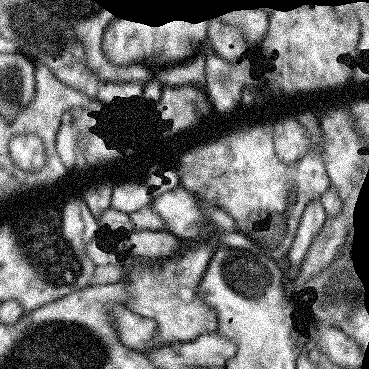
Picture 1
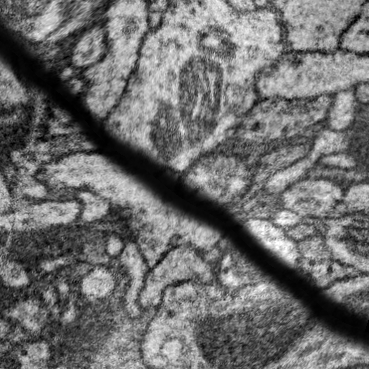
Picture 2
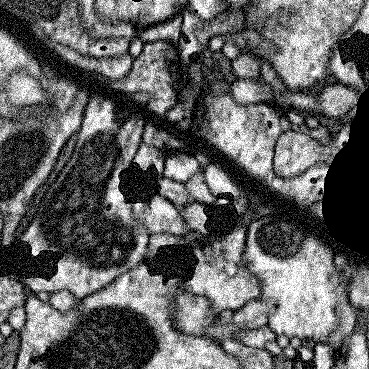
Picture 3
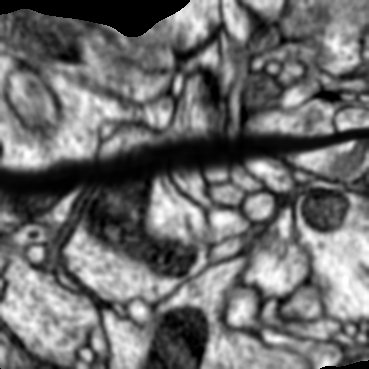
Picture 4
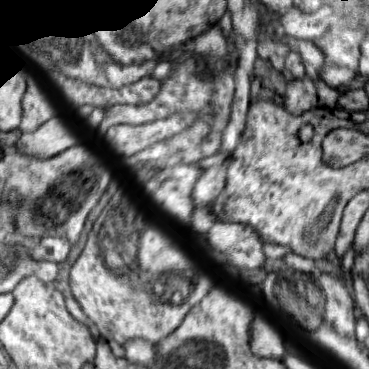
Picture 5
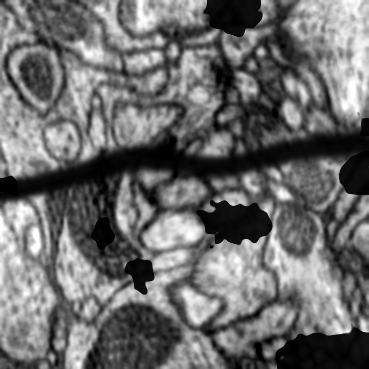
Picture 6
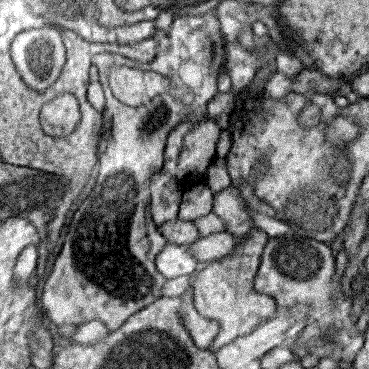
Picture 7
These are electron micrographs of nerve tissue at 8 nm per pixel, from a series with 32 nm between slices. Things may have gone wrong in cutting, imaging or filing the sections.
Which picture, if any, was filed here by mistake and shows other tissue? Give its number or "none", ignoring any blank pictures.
2

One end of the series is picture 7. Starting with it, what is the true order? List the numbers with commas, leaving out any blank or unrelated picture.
7, 6, 1, 3, 4, 5

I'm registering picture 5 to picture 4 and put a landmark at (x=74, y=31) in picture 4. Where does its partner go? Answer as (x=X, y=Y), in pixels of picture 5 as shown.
(x=81, y=42)

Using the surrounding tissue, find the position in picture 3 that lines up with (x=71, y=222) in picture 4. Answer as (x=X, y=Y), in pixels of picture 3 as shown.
(x=30, y=215)

